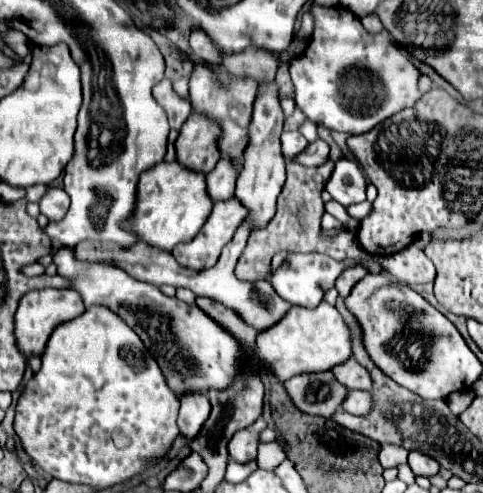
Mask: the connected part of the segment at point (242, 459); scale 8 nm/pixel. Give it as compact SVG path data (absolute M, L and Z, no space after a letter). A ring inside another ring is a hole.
M240 429L228 443L230 457L238 463L248 463L256 459L256 449L258 449L258 433L250 429Z

